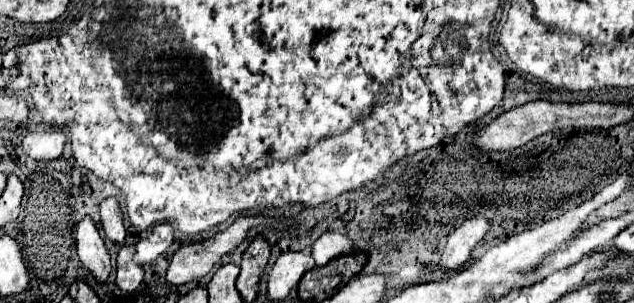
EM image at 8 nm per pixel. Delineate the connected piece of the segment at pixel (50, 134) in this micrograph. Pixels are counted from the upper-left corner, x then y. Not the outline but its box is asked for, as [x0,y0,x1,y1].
[22,127,66,161]

